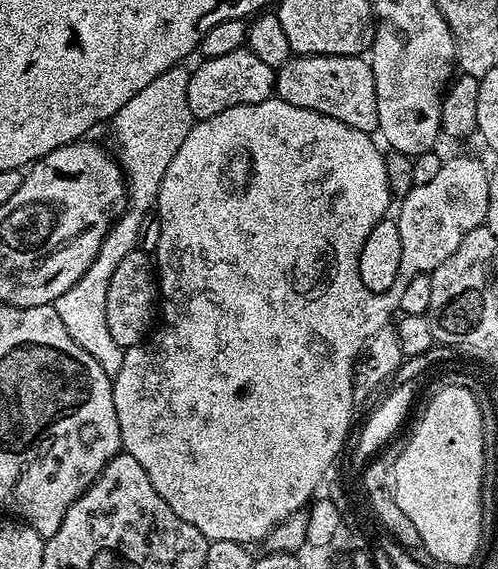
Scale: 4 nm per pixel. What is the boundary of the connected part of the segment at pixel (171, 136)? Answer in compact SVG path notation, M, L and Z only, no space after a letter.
M180 63L165 70L149 87L137 91L121 111L113 118L115 125L115 149L113 156L119 162L119 168L125 174L127 182L127 208L114 221L105 235L89 271L53 302L57 315L61 315L61 323L65 323L65 331L73 335L76 343L81 343L97 363L101 363L101 371L105 371L114 379L117 371L121 371L124 349L113 340L109 332L109 323L105 323L105 294L109 291L109 279L113 279L113 271L121 264L121 259L129 255L138 243L141 219L156 208L161 191L161 179L165 179L165 171L169 171L169 163L173 163L173 155L177 155L177 147L185 143L185 135L189 135L193 118L189 111L187 84L191 78L191 69Z

